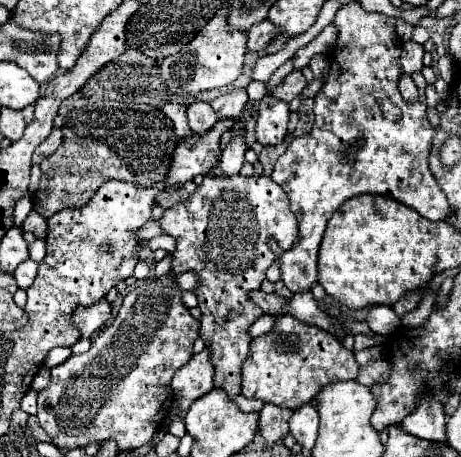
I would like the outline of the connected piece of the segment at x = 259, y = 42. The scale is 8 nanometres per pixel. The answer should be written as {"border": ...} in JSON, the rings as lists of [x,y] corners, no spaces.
{"border":[[[258,22],[248,30],[248,50],[266,50],[274,40],[278,38],[278,26],[272,26],[272,22]]]}

